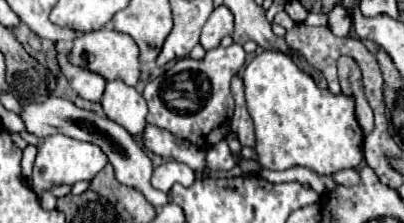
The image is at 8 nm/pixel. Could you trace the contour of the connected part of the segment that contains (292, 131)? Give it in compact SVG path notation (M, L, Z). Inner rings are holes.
M281 51L259 53L241 73L247 97L247 111L255 125L257 157L265 169L283 171L295 165L333 175L341 169L355 169L363 163L363 131L355 119L351 97L319 89L289 55Z

